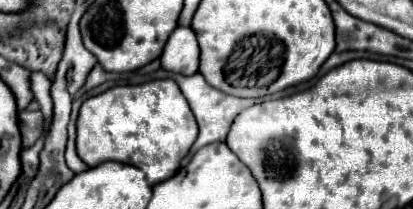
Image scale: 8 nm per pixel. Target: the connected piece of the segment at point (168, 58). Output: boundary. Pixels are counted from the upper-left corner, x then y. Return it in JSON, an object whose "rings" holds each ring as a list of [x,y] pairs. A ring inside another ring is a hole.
{"rings":[[[176,27],[164,47],[160,61],[166,71],[194,75],[200,63],[200,49],[194,31],[190,27]]]}

